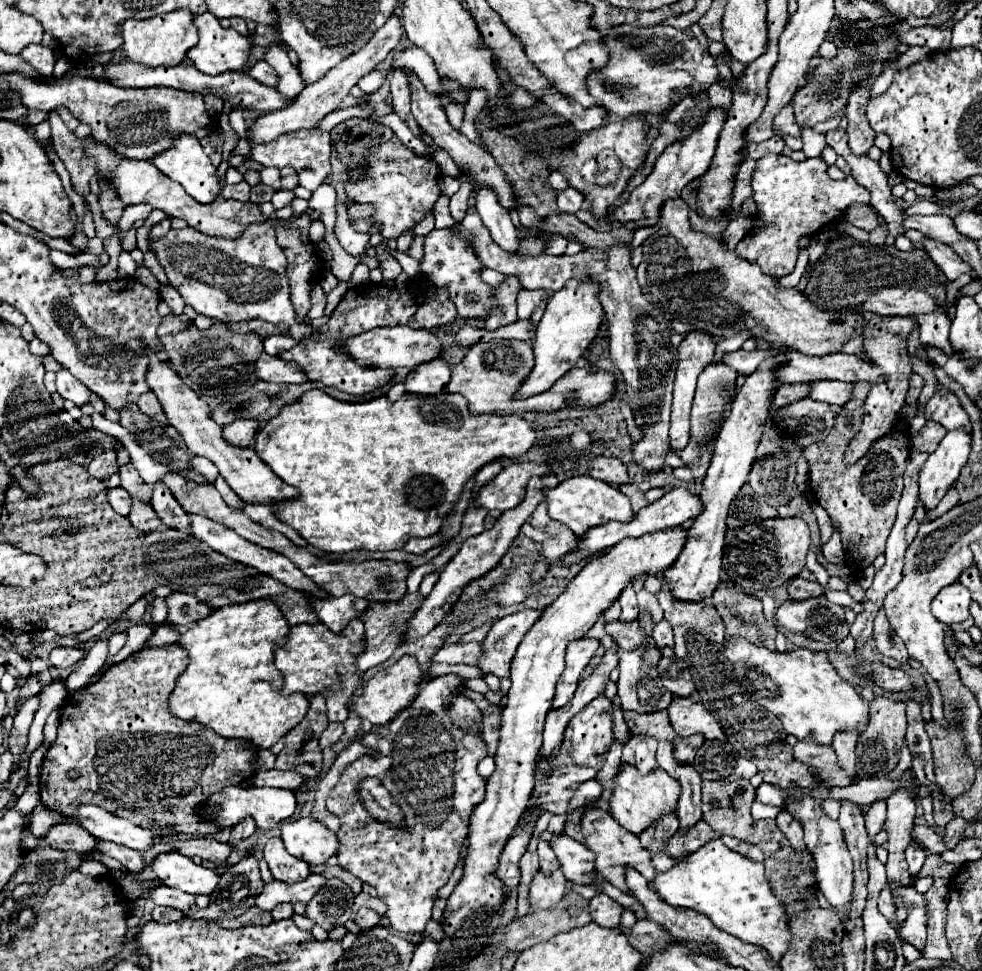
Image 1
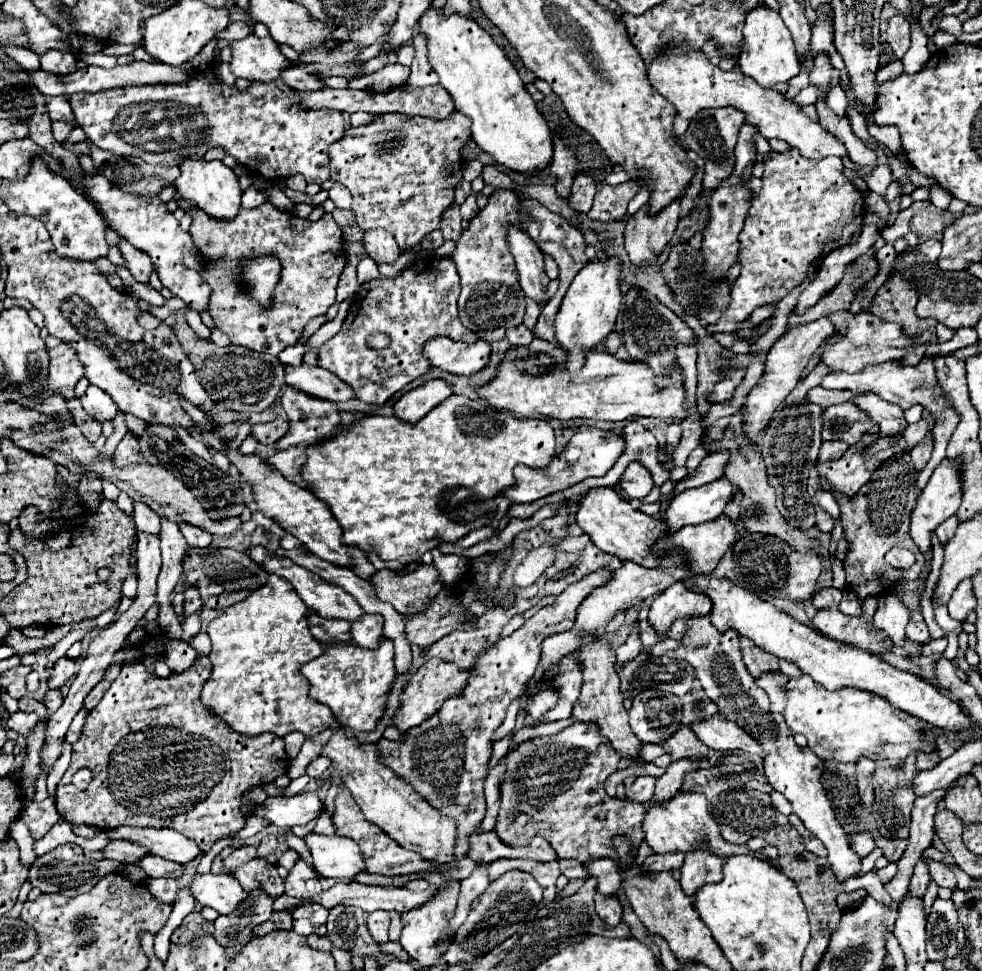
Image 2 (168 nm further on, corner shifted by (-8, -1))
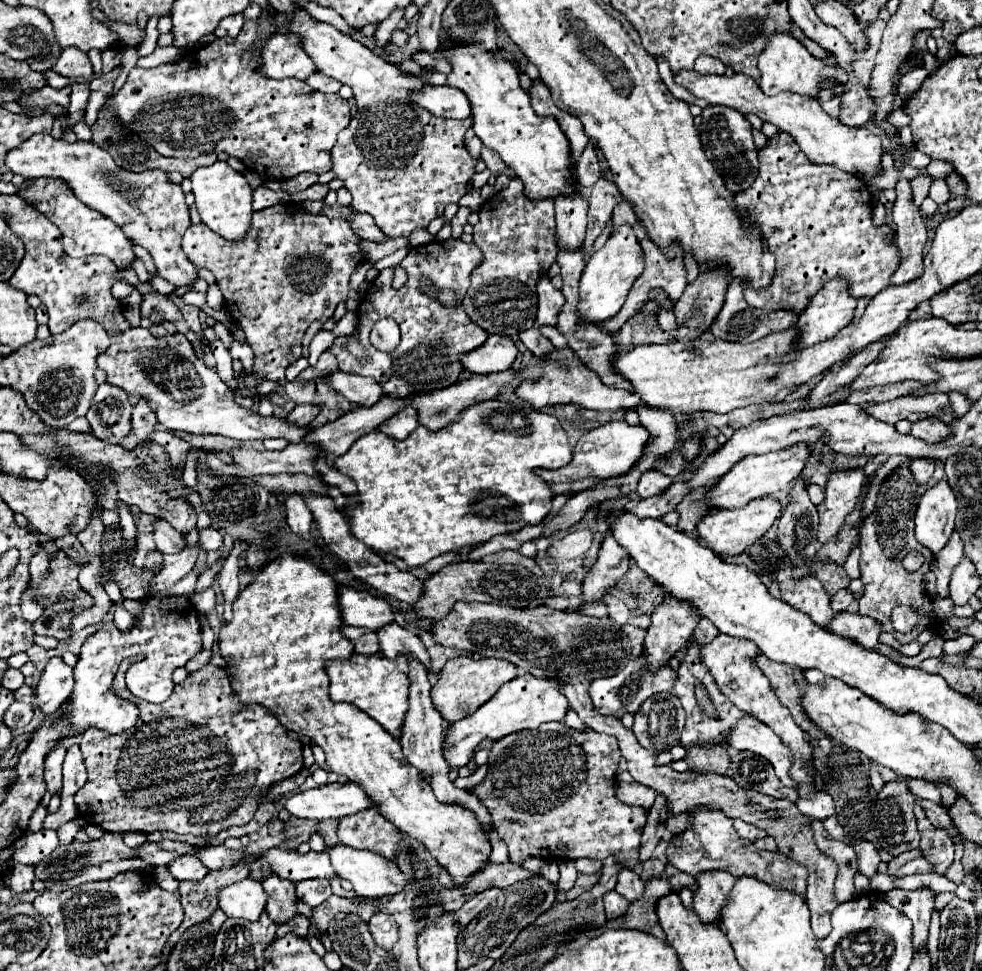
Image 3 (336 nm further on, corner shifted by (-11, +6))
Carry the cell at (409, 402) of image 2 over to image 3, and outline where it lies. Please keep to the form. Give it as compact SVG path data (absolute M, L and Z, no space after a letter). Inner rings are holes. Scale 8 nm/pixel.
M408 404L400 412L396 412L392 418L388 418L384 424L380 424L378 430L382 430L384 434L396 440L404 440L410 432L414 432L416 426L418 426L418 412Z

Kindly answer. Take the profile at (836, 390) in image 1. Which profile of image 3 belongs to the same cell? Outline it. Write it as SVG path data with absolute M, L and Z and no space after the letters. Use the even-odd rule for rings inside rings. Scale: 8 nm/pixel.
M924 418L924 420L912 422L910 434L916 438L922 438L926 442L940 442L942 438L946 438L950 434L950 430L944 422L938 422L936 418Z

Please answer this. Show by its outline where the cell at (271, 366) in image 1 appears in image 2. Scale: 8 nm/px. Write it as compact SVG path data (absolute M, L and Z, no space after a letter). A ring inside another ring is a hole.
M299 365L299 367L285 367L285 381L289 387L295 387L311 397L327 399L327 401L349 401L355 399L353 389L335 377L335 373L325 371L321 367Z

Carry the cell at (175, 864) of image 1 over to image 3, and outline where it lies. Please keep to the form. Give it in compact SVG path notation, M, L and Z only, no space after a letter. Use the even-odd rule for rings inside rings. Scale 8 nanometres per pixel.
M244 878L242 882L234 882L234 886L224 886L218 890L218 906L226 916L254 922L266 908L266 894L258 882Z

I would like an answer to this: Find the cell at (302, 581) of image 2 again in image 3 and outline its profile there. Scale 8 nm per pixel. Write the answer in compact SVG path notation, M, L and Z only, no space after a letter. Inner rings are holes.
M340 586L338 590L338 606L344 624L362 626L368 630L378 630L390 622L394 622L392 608L386 600L376 598L368 592Z

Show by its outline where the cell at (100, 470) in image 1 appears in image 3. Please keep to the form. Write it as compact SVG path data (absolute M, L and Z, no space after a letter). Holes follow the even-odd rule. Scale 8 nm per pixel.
M140 400L132 412L132 436L136 436L138 440L144 440L152 434L154 426L156 426L154 412L148 408L146 400Z

